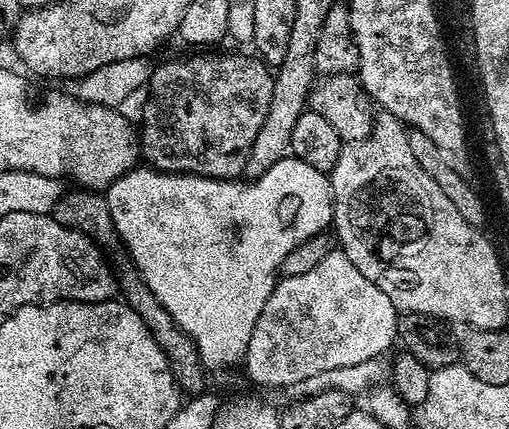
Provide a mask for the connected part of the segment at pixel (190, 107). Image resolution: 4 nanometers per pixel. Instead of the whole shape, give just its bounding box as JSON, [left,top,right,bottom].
[139,53,275,181]

